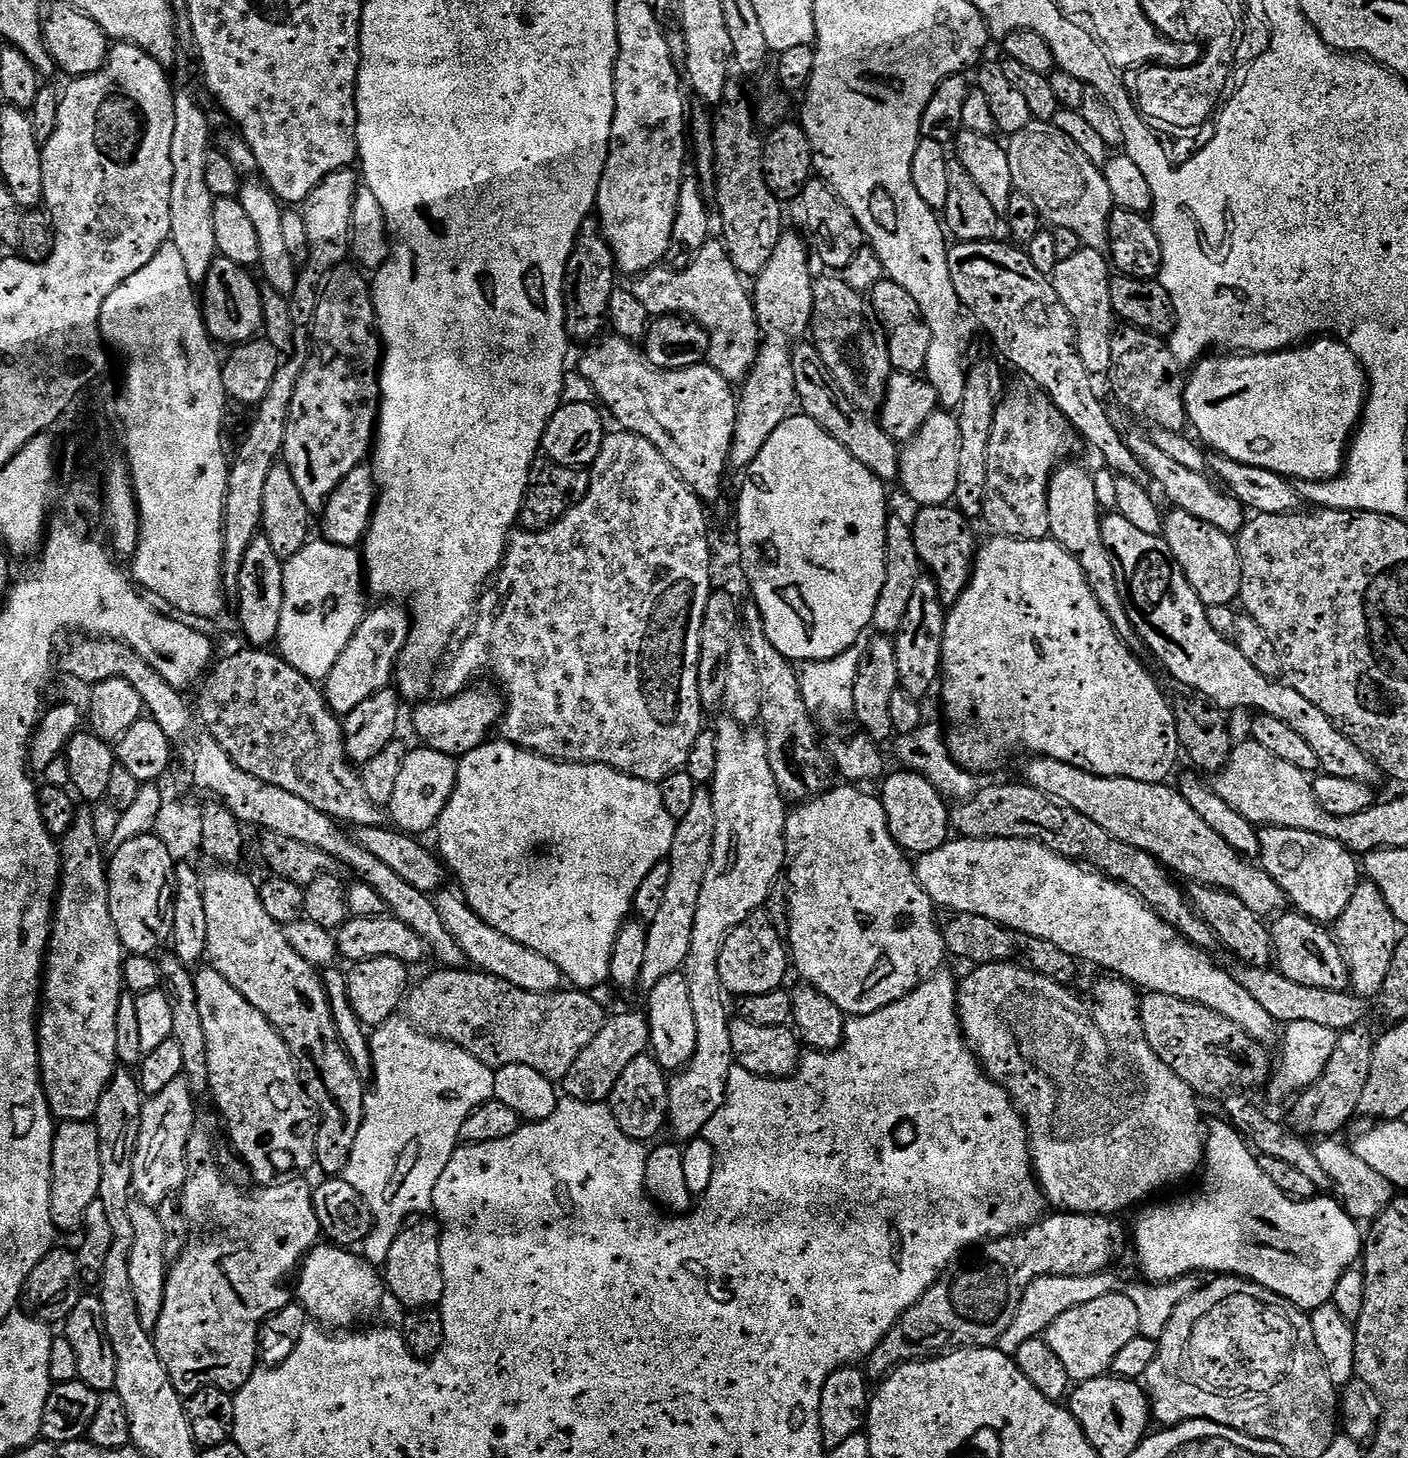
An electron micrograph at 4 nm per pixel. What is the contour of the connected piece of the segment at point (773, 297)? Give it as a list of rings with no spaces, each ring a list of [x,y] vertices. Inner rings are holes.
[[[781,231],[778,246],[774,246],[774,254],[770,258],[770,262],[766,264],[766,270],[762,270],[760,275],[755,277],[756,292],[754,288],[750,296],[756,309],[756,323],[760,326],[762,339],[760,341],[760,352],[756,355],[756,364],[752,367],[752,371],[748,373],[748,379],[743,381],[741,388],[744,389],[739,389],[738,392],[736,425],[734,426],[734,438],[732,439],[732,449],[728,459],[729,465],[733,469],[746,470],[749,468],[754,462],[754,458],[758,458],[762,446],[766,446],[770,434],[774,434],[774,430],[778,430],[778,426],[782,426],[782,422],[788,419],[797,403],[794,370],[792,369],[792,350],[794,342],[803,337],[800,336],[803,332],[805,335],[809,331],[812,322],[814,275],[812,276],[812,268],[808,265],[808,248],[804,245],[803,238],[796,232],[788,231]]]

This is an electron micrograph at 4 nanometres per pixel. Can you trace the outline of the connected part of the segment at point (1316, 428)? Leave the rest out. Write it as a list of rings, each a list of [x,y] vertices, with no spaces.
[[[1316,338],[1283,352],[1212,354],[1201,359],[1191,372],[1184,385],[1188,422],[1200,431],[1199,439],[1212,447],[1215,455],[1261,467],[1292,482],[1333,480],[1343,472],[1350,441],[1364,414],[1366,377],[1355,354],[1339,340]]]

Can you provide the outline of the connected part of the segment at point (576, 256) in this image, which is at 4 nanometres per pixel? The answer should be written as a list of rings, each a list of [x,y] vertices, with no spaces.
[[[599,219],[584,220],[570,254],[570,262],[566,262],[564,279],[564,325],[573,341],[592,342],[605,331],[610,294],[614,294],[618,286],[616,276],[616,259],[606,242],[604,231],[600,229]]]

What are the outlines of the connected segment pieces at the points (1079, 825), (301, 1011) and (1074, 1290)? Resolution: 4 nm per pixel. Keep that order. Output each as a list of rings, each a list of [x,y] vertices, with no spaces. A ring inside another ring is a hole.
[[[1026,782],[1019,783],[992,784],[989,788],[987,785],[981,787],[980,793],[974,798],[957,803],[950,812],[950,824],[955,835],[966,840],[1033,840],[1049,848],[1055,856],[1083,862],[1117,884],[1123,884],[1135,892],[1137,898],[1162,922],[1166,922],[1166,926],[1179,932],[1195,948],[1212,950],[1212,947],[1217,947],[1214,930],[1206,926],[1206,922],[1186,899],[1186,892],[1175,884],[1177,881],[1173,873],[1159,860],[1146,850],[1138,850],[1138,846],[1118,842],[1118,838],[1106,834],[1102,826],[1090,822],[1086,814],[1078,814],[1078,810],[1064,807]]]
[[[216,866],[213,872],[203,873],[208,919],[206,960],[214,970],[218,970],[218,974],[222,974],[222,978],[226,978],[226,982],[230,982],[230,986],[234,986],[234,990],[238,990],[238,994],[242,994],[242,998],[246,998],[246,1002],[250,1002],[250,1006],[254,1006],[267,1020],[272,1021],[274,1030],[278,1030],[278,1034],[286,1042],[290,1054],[296,1060],[297,1068],[300,1069],[305,1093],[318,1113],[315,1167],[321,1168],[325,1177],[336,1178],[344,1173],[350,1162],[350,1150],[354,1150],[354,1141],[357,1140],[358,1130],[364,1121],[366,1084],[356,1073],[348,1051],[342,1046],[321,973],[310,962],[306,962],[306,958],[301,958],[295,952],[294,946],[286,942],[282,925],[274,922],[270,914],[266,914],[257,881],[252,881],[244,872],[236,871],[240,870],[232,866]]]
[[[1112,1274],[1098,1276],[1047,1276],[1030,1282],[1026,1294],[1022,1294],[1022,1306],[1018,1306],[1018,1314],[1014,1314],[1014,1322],[1010,1322],[1006,1334],[1002,1334],[999,1349],[1007,1356],[1015,1357],[1016,1352],[1026,1342],[1036,1337],[1043,1337],[1044,1332],[1054,1322],[1054,1318],[1066,1314],[1066,1310],[1074,1310],[1074,1306],[1083,1306],[1085,1302],[1094,1302],[1094,1298],[1102,1298],[1111,1292],[1121,1291],[1122,1284]]]

